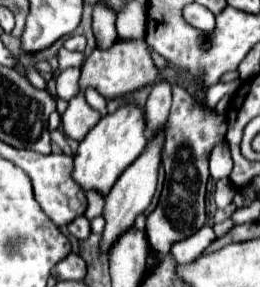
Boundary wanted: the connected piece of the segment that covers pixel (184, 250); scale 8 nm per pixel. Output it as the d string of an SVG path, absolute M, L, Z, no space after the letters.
M204 225L200 231L196 231L196 235L190 235L188 239L174 243L172 245L172 255L178 263L190 263L196 257L200 257L204 253L204 249L214 241L214 231L210 225Z

